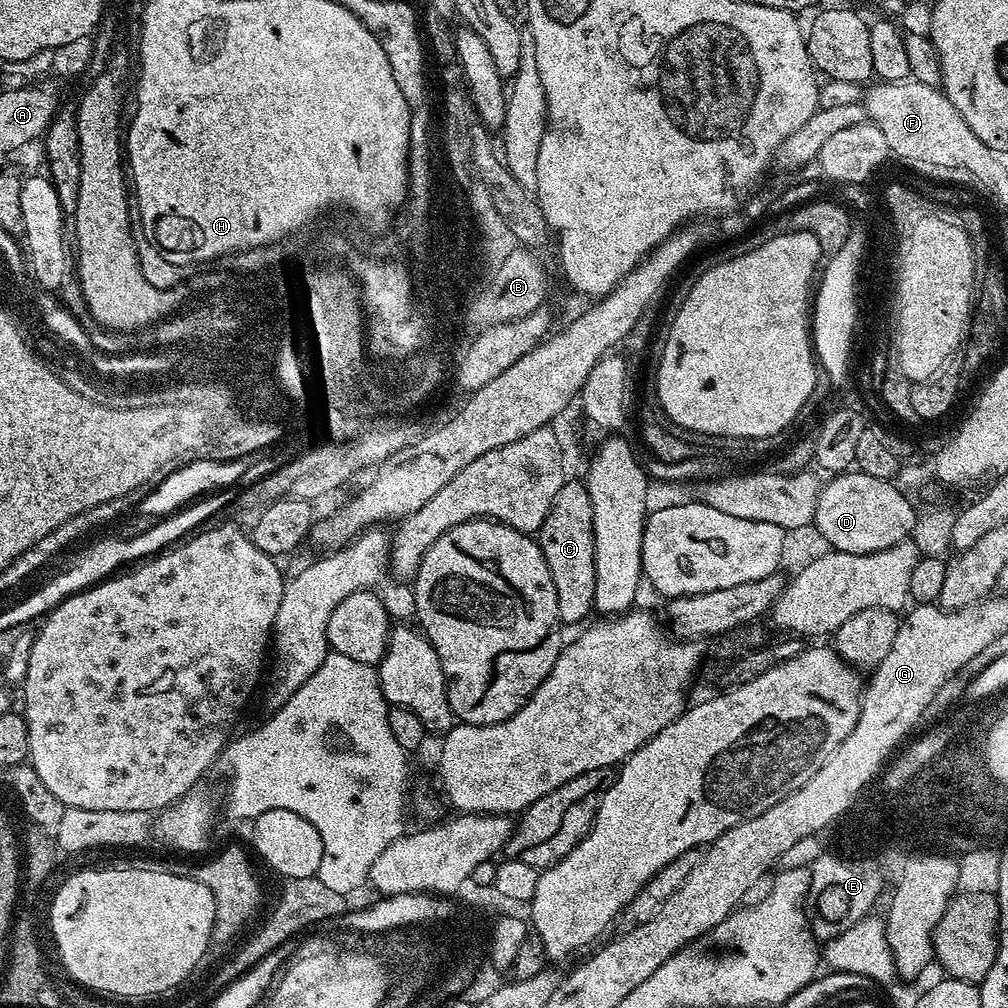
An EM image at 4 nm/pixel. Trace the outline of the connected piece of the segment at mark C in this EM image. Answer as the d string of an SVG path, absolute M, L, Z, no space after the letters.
M565 479L562 490L558 490L558 494L550 506L550 514L546 514L546 522L542 522L538 533L538 543L546 558L550 578L554 578L554 590L557 594L561 625L568 626L568 624L580 623L583 625L589 619L587 616L593 615L594 612L593 598L594 586L596 585L596 575L594 574L594 506L590 506L588 485L583 479Z

